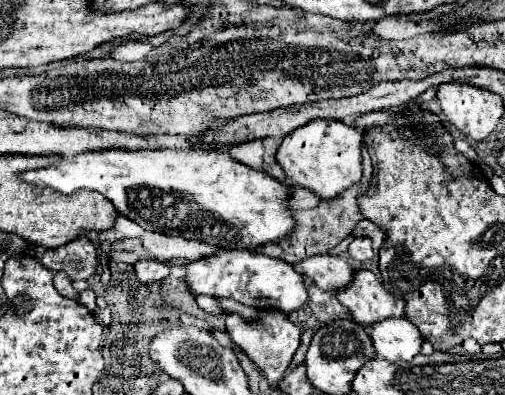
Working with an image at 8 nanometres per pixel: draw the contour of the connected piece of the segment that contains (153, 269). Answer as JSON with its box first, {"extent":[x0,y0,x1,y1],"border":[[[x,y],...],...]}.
{"extent":[134,259,170,283],"border":[[[154,259],[154,261],[138,261],[134,265],[134,271],[136,271],[138,281],[152,283],[152,281],[158,281],[158,279],[168,277],[170,265],[164,263],[164,261],[158,261],[158,259]]]}

